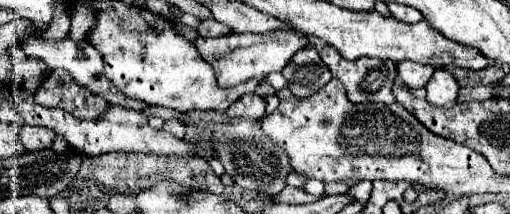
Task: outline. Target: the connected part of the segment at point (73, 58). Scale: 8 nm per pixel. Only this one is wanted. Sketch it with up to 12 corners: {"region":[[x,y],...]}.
{"region":[[21,41],[27,57],[65,69],[79,85],[123,109],[149,105],[105,77],[101,53],[87,41]]}

